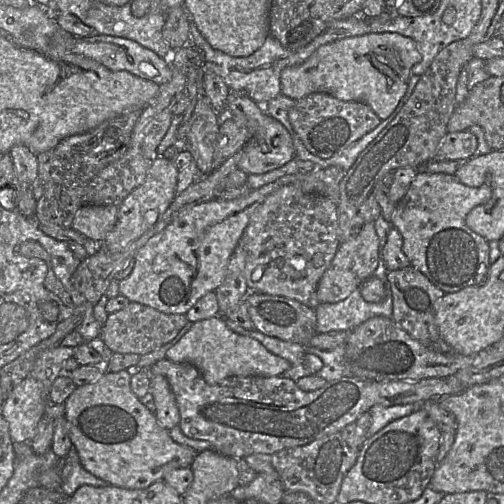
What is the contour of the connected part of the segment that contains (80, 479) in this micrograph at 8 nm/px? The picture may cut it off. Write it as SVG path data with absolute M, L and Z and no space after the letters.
M74 445L68 455L62 460L61 477L62 485L60 490L66 497L72 496L82 485L95 487L110 485L84 469Z

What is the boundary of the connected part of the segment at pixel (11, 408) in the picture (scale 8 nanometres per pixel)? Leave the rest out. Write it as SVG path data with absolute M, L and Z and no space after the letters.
M27 376L6 397L1 414L8 422L9 432L13 442L31 442L37 431L37 425L45 414L48 403L46 391L41 382Z

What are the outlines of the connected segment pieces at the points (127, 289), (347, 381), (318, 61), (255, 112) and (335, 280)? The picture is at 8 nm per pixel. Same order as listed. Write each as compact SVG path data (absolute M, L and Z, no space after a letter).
M337 166L315 168L309 173L283 176L235 199L213 199L183 210L137 252L132 272L119 283L121 295L130 302L146 305L166 314L186 314L200 298L208 292L214 292L224 281L229 259L238 246L252 213L272 192L285 185L297 185L297 176L317 176L327 184L338 184L345 173Z
M167 358L153 364L149 373L167 379L179 409L179 427L187 437L207 441L221 454L236 459L251 454L274 454L341 432L377 404L385 407L421 404L462 392L462 385L453 375L384 382L343 377L306 392L296 382L282 376L234 376L209 385L194 365Z
M393 32L347 37L317 48L302 64L289 66L280 76L281 93L299 100L312 93L327 93L344 102L363 102L385 120L405 95L411 69L422 55L416 42Z
M231 92L227 101L227 114L237 124L247 128L249 139L241 148L239 168L246 174L263 174L277 169L295 158L295 148L291 135L277 120L273 119L260 105L243 93Z
M369 222L364 224L356 235L340 243L329 267L317 284L316 296L320 304L336 303L346 299L366 279L373 276L379 260L379 238L374 222Z

